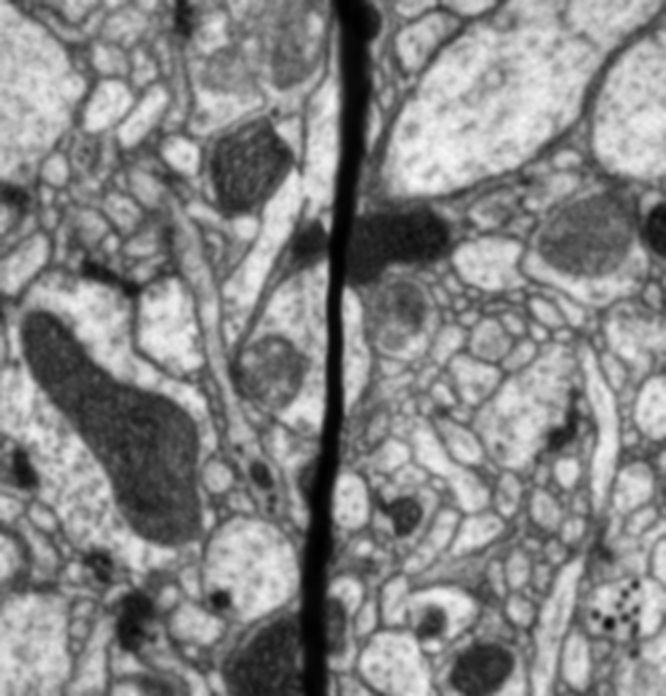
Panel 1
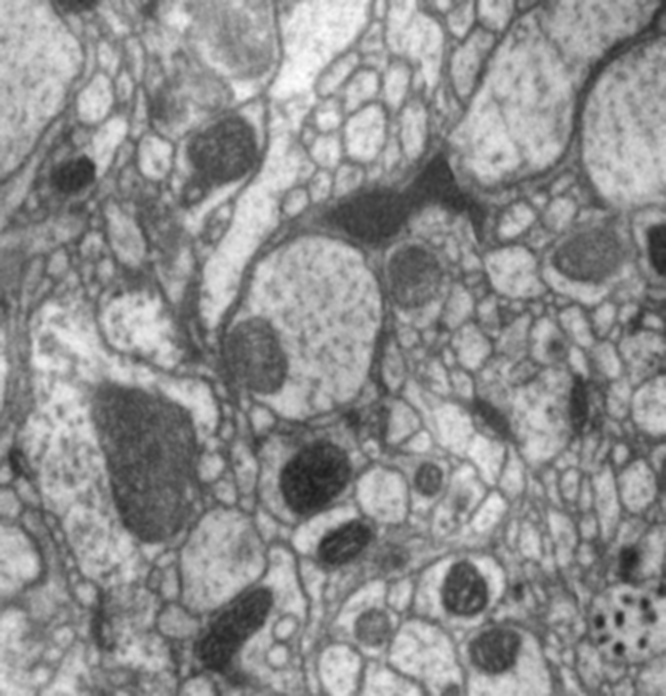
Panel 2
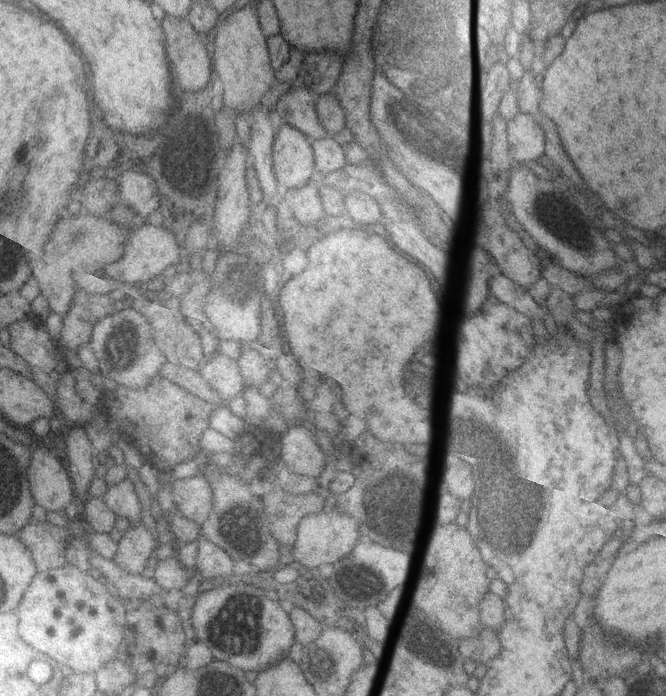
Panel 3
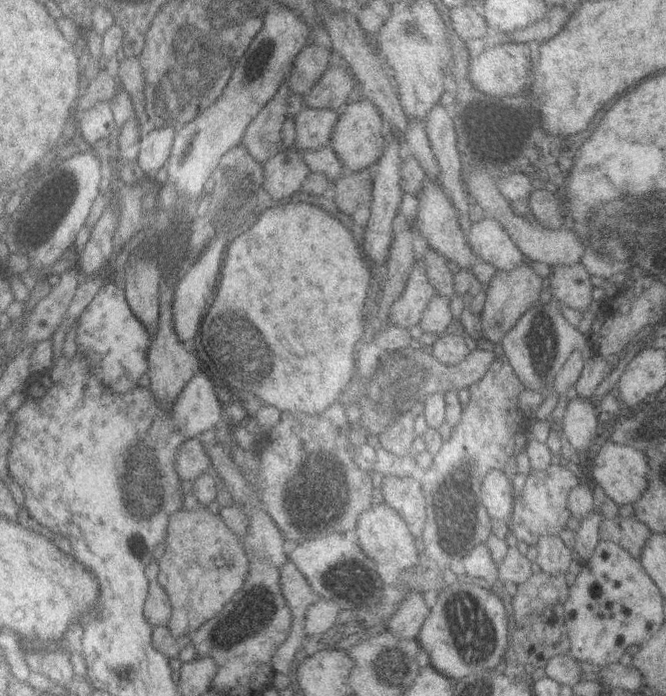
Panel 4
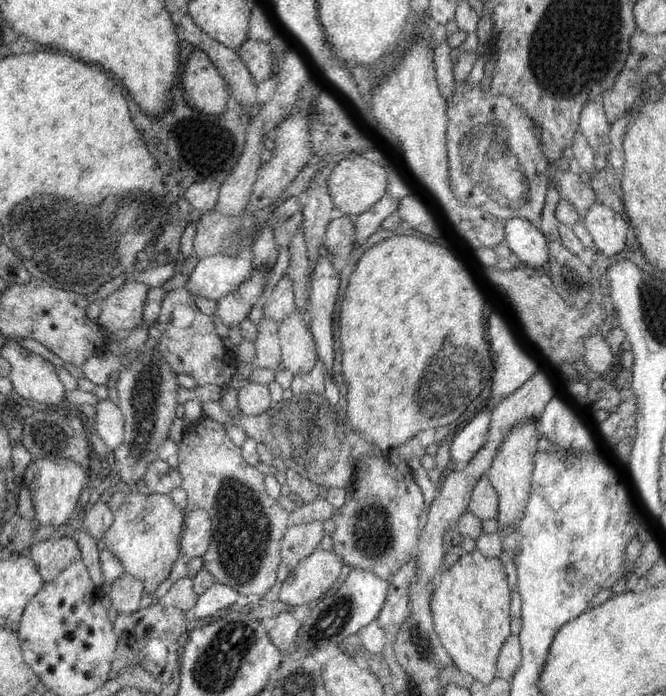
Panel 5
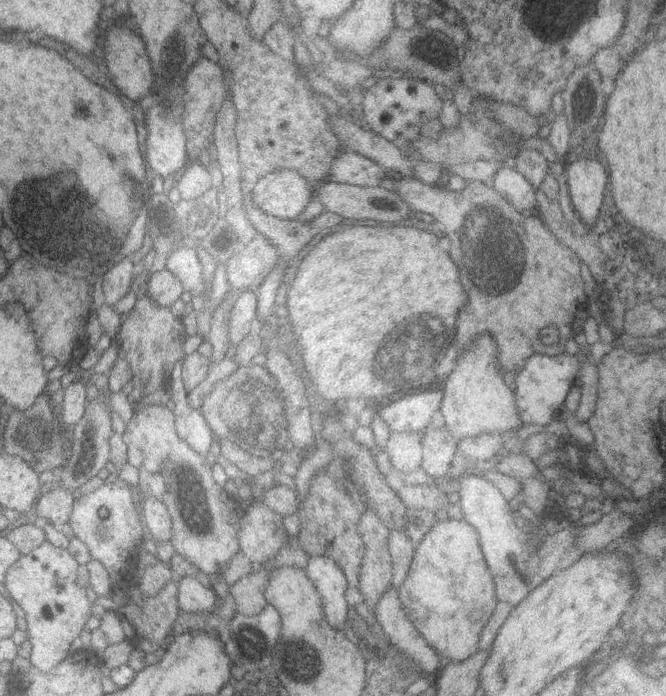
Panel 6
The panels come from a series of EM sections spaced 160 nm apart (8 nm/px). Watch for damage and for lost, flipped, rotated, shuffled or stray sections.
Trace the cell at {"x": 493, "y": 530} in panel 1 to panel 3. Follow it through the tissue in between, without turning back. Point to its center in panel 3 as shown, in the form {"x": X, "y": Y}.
{"x": 213, "y": 562}

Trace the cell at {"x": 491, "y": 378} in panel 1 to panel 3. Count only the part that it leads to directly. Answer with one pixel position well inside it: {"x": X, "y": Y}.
{"x": 222, "y": 371}

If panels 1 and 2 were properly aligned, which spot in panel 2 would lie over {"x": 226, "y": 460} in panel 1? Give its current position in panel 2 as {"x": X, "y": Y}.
{"x": 219, "y": 450}

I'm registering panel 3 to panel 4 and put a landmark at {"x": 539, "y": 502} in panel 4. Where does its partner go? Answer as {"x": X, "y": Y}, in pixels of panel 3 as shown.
{"x": 139, "y": 513}

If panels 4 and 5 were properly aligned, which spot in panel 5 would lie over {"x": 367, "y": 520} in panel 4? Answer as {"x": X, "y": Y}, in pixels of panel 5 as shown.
{"x": 335, "y": 552}

